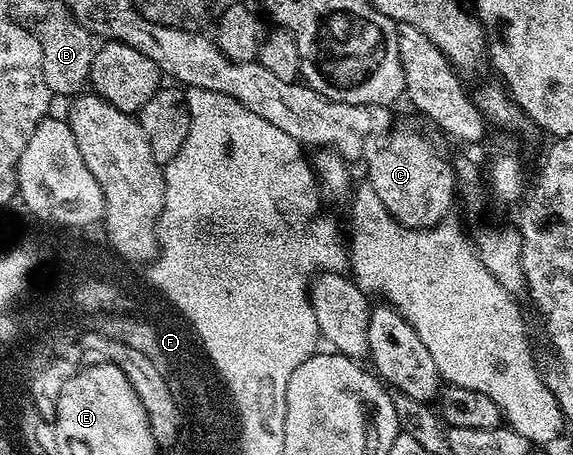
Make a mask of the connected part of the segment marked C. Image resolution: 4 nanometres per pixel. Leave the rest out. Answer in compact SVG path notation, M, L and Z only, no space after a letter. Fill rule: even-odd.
M400 129L372 158L369 156L366 179L374 187L378 199L382 199L386 211L392 213L395 221L401 221L411 229L431 229L449 216L448 208L452 205L452 196L457 196L458 182L451 160L440 154L440 149L428 137L419 137L412 129Z

